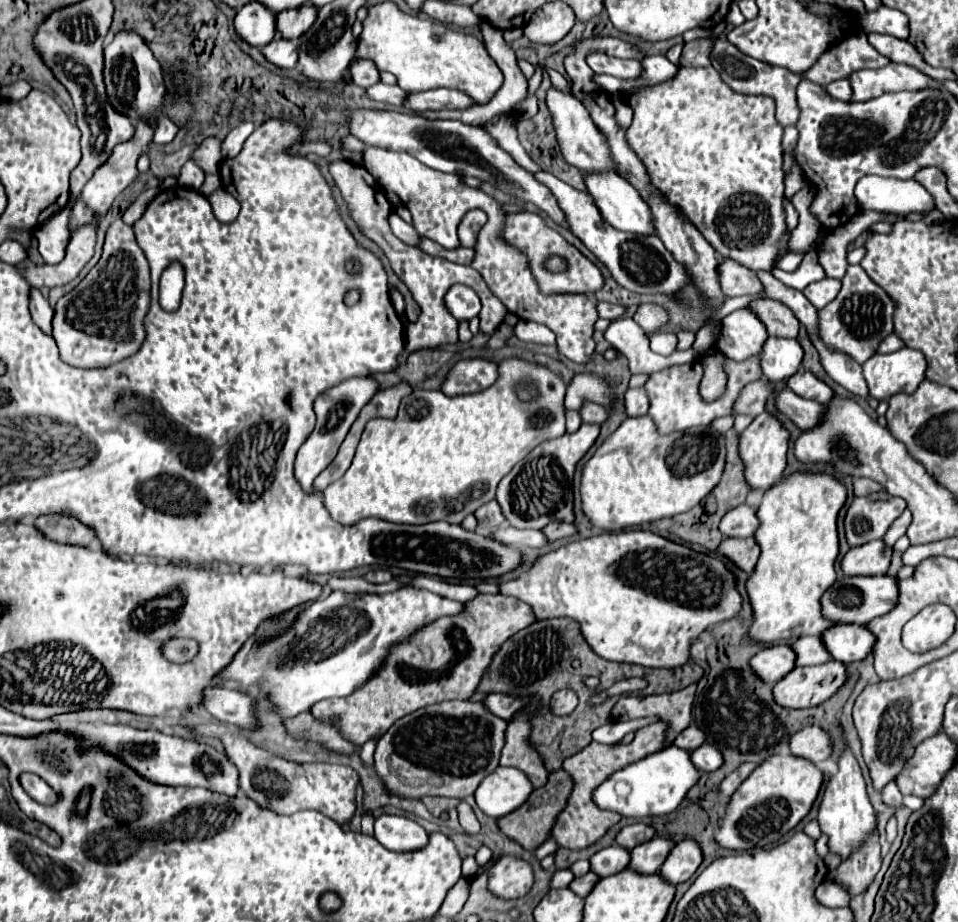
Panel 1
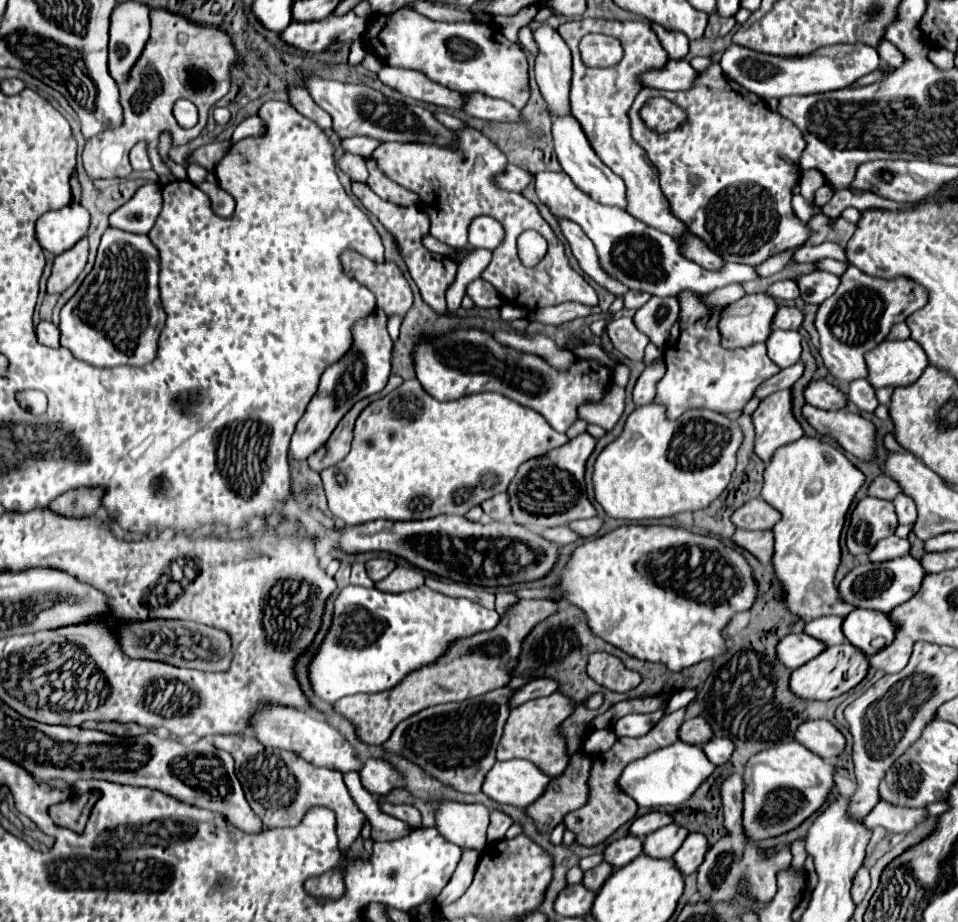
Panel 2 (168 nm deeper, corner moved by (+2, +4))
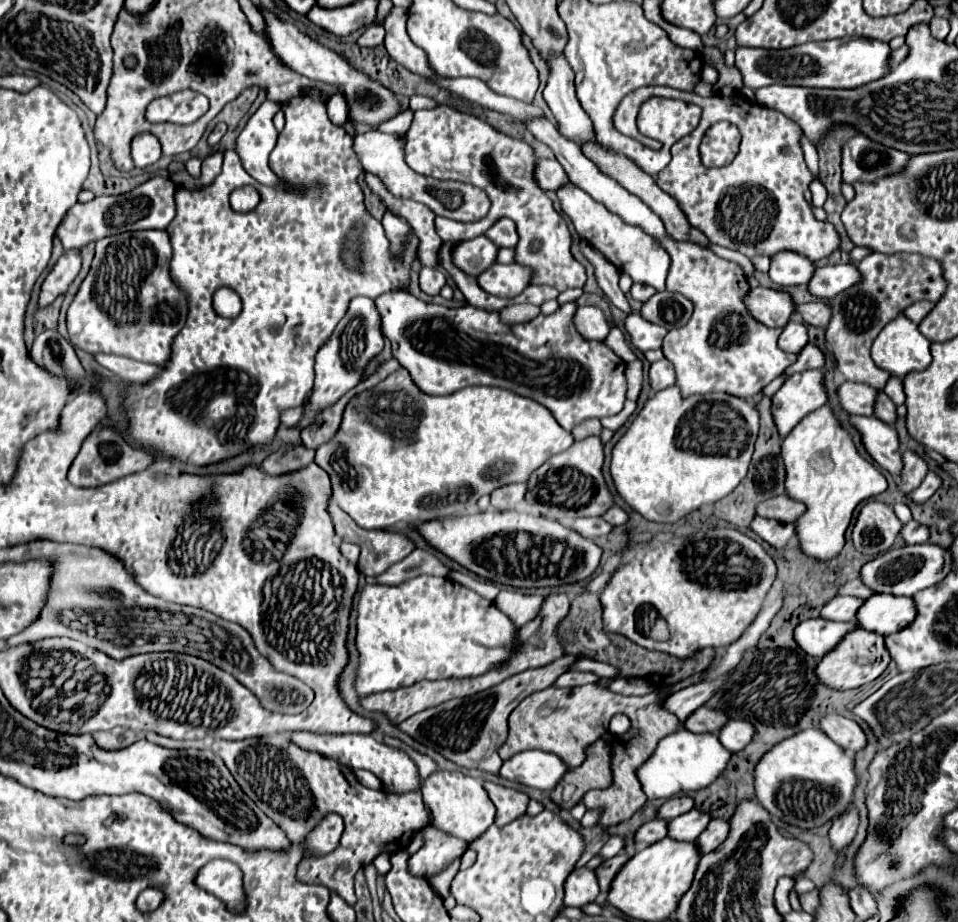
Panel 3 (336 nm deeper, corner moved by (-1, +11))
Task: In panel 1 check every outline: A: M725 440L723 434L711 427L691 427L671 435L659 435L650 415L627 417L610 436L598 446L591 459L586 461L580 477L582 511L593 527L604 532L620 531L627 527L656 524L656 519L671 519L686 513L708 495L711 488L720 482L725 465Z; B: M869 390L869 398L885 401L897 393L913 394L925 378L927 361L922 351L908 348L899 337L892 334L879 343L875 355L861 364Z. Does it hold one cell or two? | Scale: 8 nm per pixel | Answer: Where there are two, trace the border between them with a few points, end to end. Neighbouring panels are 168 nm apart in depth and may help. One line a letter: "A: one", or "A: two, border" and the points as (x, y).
A: one
B: two, border (905, 346), (901, 346), (891, 352), (876, 353)

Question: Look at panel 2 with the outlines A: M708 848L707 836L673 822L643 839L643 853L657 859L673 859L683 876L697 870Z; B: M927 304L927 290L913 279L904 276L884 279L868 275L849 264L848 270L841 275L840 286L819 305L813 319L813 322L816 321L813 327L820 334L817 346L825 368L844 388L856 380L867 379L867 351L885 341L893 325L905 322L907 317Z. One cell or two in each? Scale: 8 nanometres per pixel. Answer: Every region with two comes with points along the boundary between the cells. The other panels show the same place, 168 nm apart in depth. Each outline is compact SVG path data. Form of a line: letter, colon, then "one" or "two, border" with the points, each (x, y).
A: two, border (691, 832), (673, 853), (673, 858)
B: one

